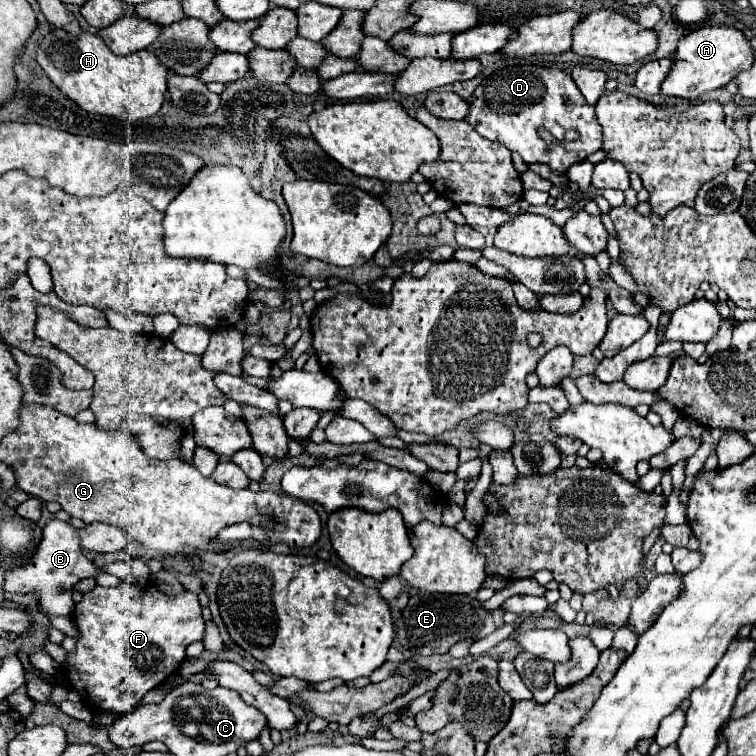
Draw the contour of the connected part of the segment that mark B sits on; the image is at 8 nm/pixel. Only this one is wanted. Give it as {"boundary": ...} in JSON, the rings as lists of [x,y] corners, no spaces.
{"boundary":[[[50,520],[44,526],[42,542],[40,542],[34,558],[24,568],[14,568],[12,572],[6,574],[4,590],[6,592],[34,592],[34,594],[38,594],[38,598],[40,598],[38,604],[44,608],[46,614],[72,616],[72,610],[74,610],[72,590],[78,580],[88,578],[88,576],[94,576],[100,582],[100,586],[106,586],[106,588],[114,588],[120,584],[120,578],[100,572],[90,560],[86,560],[86,556],[82,554],[82,548],[80,548],[78,528],[74,528],[70,522]]]}

